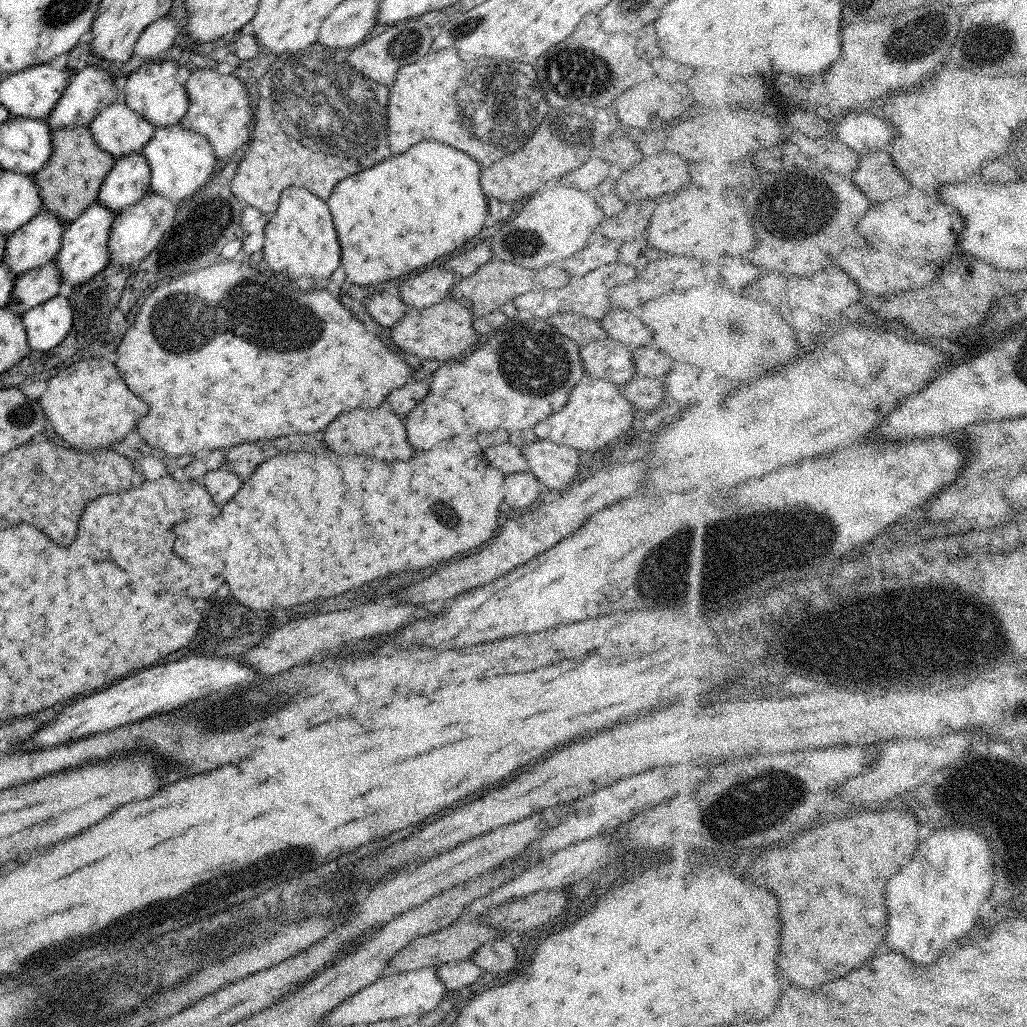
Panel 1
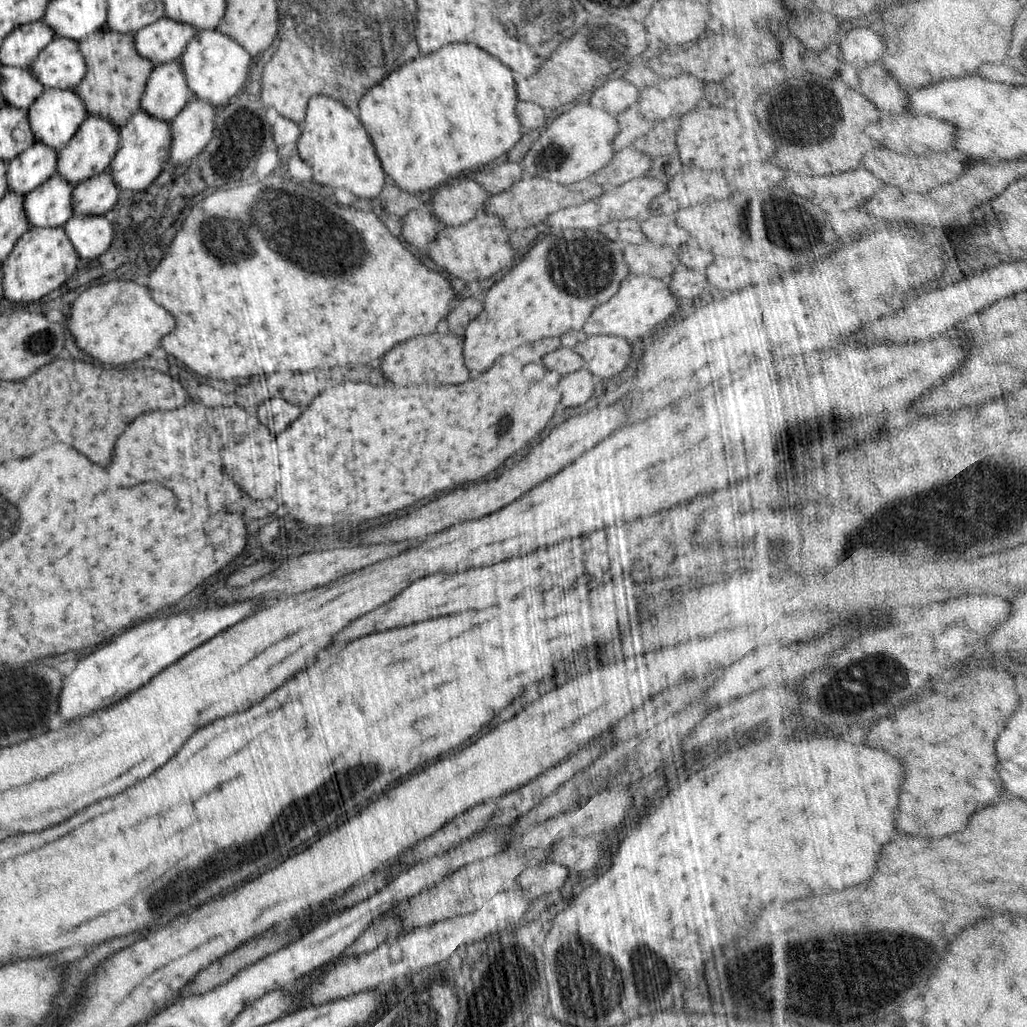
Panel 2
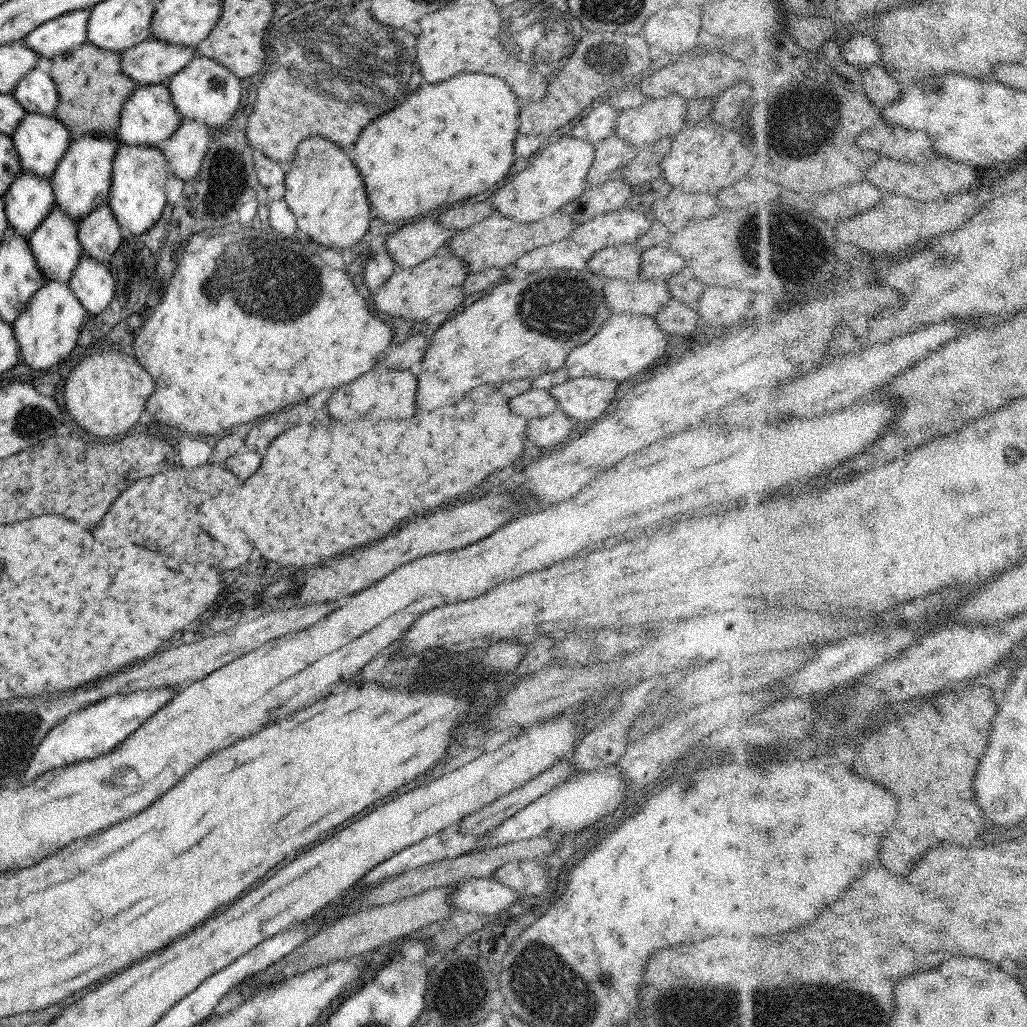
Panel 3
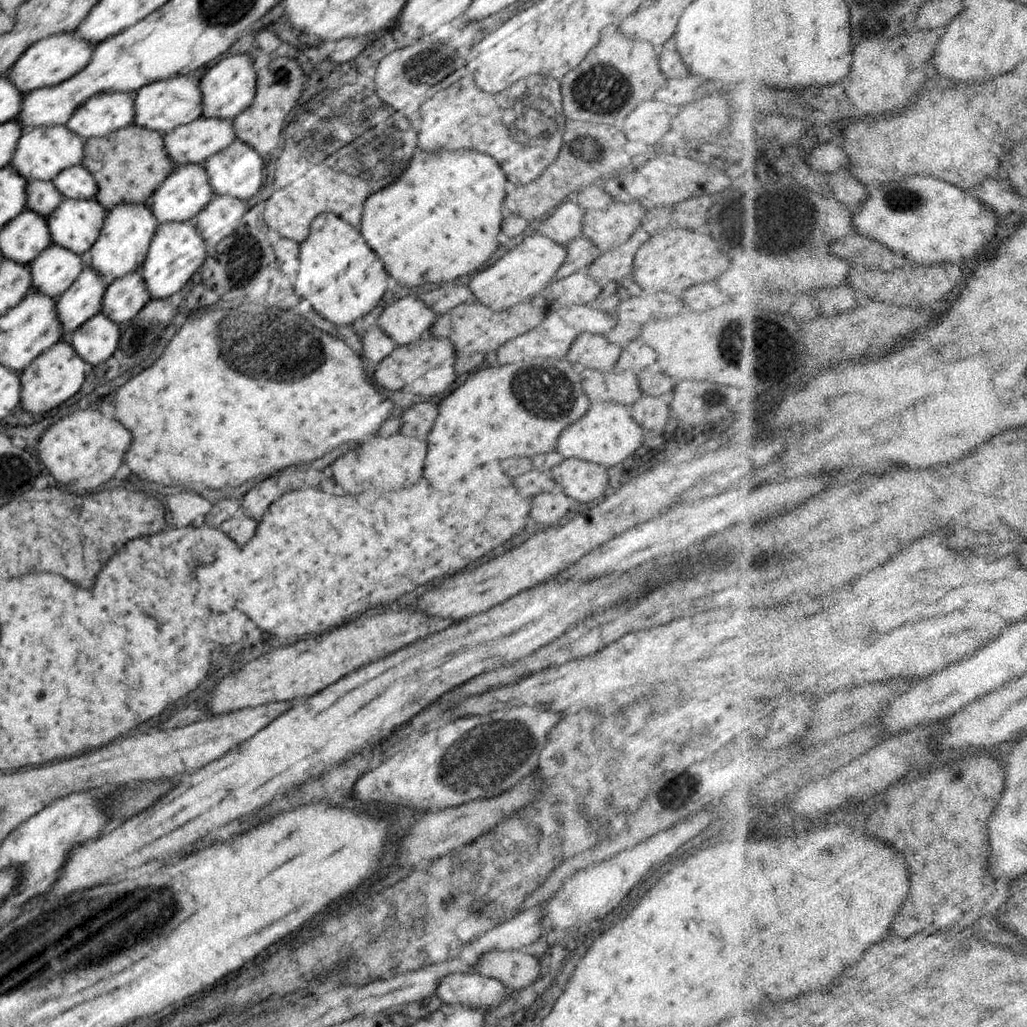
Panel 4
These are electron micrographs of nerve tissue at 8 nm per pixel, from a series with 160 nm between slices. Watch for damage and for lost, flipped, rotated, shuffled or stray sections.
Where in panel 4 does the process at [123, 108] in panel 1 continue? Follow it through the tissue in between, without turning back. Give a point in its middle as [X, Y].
[196, 143]

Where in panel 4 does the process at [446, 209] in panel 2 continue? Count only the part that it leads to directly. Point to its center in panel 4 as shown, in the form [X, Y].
[404, 322]

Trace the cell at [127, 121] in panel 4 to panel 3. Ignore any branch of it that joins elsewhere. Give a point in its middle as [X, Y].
[61, 37]

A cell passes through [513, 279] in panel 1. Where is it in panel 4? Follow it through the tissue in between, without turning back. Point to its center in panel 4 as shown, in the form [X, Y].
[471, 327]

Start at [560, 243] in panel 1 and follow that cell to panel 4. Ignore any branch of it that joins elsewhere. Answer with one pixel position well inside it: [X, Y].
[528, 268]

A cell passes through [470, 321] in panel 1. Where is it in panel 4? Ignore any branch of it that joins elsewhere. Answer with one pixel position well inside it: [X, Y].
[427, 367]

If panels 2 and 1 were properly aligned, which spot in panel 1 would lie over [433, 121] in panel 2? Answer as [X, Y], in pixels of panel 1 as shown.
[401, 209]

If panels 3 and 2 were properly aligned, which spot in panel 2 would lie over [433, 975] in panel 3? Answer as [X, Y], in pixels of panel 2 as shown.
[480, 954]

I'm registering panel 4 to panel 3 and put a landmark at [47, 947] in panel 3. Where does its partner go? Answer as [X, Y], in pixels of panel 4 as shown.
[11, 1017]

